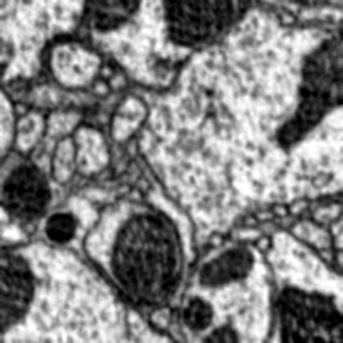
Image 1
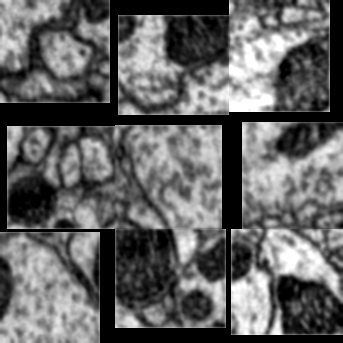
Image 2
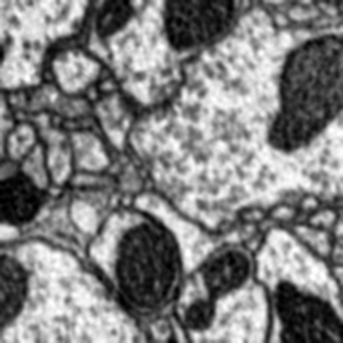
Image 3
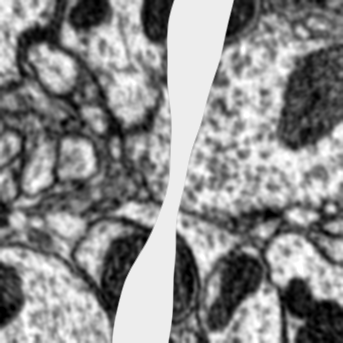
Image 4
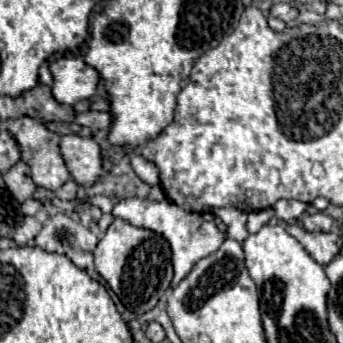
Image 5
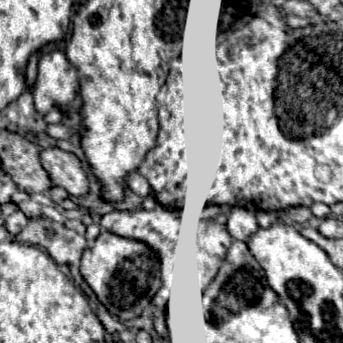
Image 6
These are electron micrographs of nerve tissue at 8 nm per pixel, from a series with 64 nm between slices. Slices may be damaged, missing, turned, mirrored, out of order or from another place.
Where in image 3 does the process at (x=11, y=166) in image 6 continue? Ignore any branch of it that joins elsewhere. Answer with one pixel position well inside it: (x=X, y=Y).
(x=59, y=150)

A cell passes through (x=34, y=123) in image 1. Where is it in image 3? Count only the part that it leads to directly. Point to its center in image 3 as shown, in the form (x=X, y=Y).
(x=21, y=141)

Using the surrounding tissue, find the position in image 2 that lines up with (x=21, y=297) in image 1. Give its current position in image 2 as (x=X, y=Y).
(x=1, y=301)

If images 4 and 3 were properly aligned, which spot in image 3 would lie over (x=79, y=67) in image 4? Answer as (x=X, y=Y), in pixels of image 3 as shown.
(x=98, y=72)

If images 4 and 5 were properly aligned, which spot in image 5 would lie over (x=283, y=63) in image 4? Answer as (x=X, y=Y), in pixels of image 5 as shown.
(x=267, y=57)

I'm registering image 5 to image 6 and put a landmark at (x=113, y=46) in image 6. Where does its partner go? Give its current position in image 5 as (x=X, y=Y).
(x=135, y=55)

